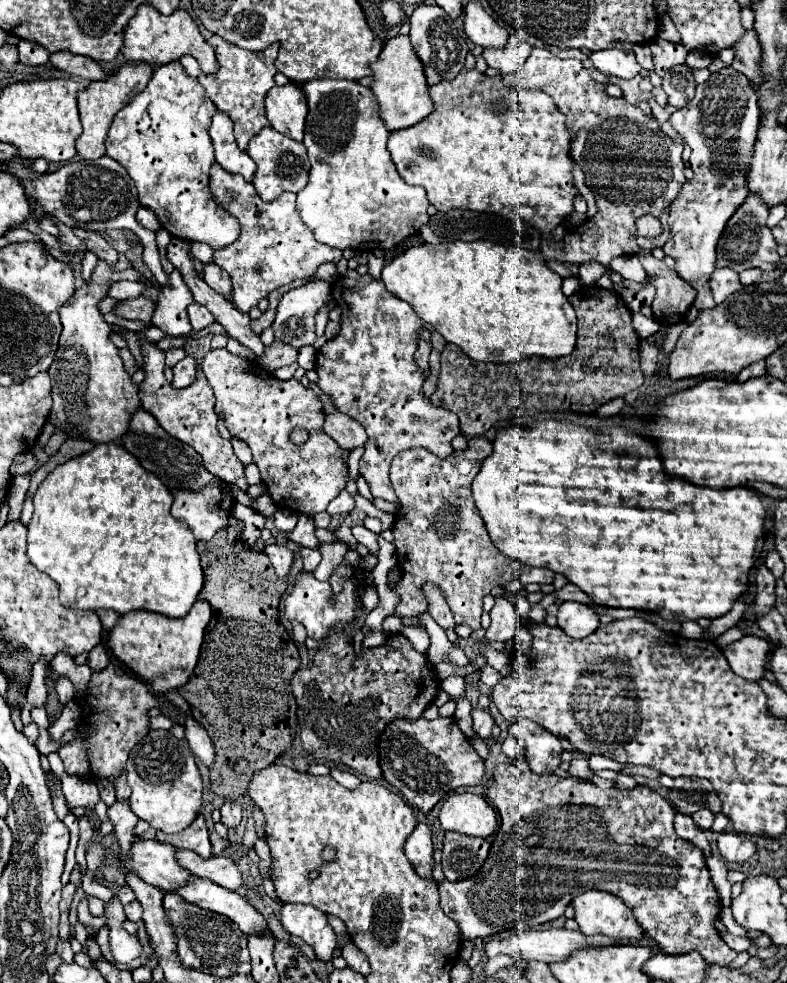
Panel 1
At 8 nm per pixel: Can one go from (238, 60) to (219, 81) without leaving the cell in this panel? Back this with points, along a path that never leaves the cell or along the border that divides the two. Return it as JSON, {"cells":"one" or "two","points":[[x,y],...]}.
{"cells":"one","points":[[235,77],[222,78]]}

